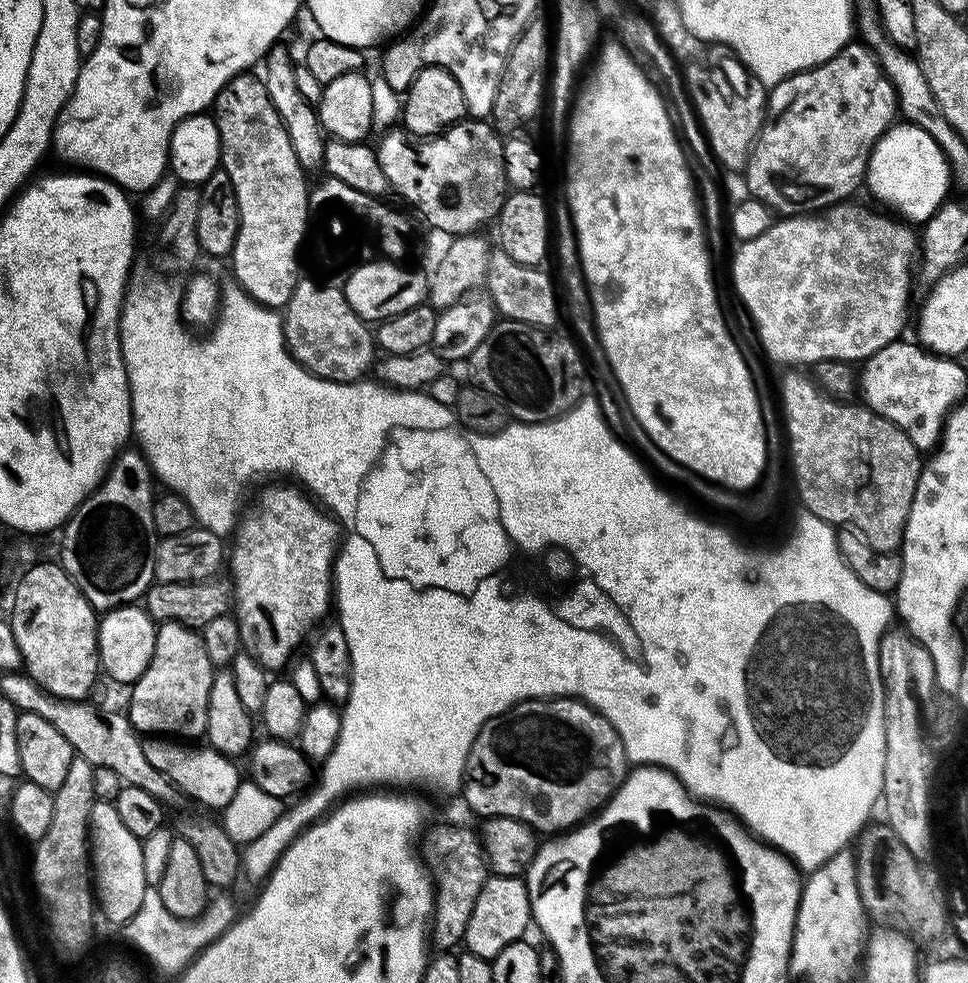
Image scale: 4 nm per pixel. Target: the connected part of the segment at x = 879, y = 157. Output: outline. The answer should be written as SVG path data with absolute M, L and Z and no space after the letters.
M911 122L893 123L881 140L876 141L868 159L866 188L869 188L884 204L901 212L908 222L923 222L939 210L949 199L950 165L944 151L930 138L925 128Z

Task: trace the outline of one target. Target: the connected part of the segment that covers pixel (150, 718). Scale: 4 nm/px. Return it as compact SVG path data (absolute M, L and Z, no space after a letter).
M161 623L156 629L154 654L150 658L150 666L136 679L135 684L131 685L132 701L129 702L128 708L126 707L128 721L140 734L159 734L164 738L203 737L208 731L208 699L213 675L214 669L200 632L184 624Z

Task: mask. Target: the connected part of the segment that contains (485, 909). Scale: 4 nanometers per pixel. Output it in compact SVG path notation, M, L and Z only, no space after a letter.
M489 875L474 904L469 925L466 926L463 943L475 956L495 958L510 942L525 935L532 920L532 903L528 897L527 883L518 876Z

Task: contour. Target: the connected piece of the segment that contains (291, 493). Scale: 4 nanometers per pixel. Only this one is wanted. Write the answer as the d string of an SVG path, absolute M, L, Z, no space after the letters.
M272 484L262 489L256 505L245 514L244 521L243 516L239 521L240 529L238 524L232 544L230 540L230 588L234 593L234 617L240 643L266 670L282 667L295 654L304 635L327 614L328 608L330 612L334 600L334 565L342 540L341 533L336 533L337 521L315 499L296 488L288 484Z

